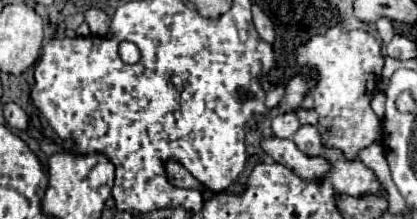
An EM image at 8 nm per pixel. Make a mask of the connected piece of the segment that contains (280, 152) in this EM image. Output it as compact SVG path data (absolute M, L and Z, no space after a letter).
M273 136L273 138L265 138L261 146L269 156L273 156L275 162L287 166L307 182L319 182L331 170L331 164L323 156L307 156L295 146L293 140L283 140Z

